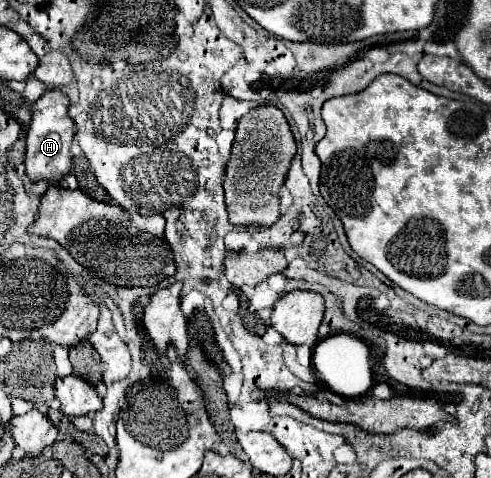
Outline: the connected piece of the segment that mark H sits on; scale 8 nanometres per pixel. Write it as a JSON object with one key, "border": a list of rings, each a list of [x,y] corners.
{"border":[[[48,90],[38,102],[32,104],[32,122],[28,126],[26,134],[26,174],[30,180],[48,180],[48,182],[60,182],[66,174],[72,170],[72,138],[74,138],[74,122],[68,114],[70,100],[60,90]]]}

